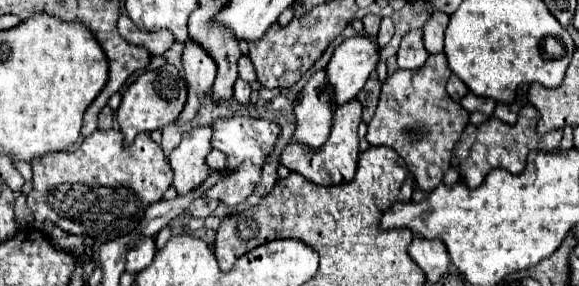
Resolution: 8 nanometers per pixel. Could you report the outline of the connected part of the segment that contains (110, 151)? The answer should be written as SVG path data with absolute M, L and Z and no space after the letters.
M96 130L88 138L84 138L82 146L76 152L42 154L42 158L34 158L30 166L34 174L32 178L34 192L28 194L28 208L34 214L34 226L42 228L44 222L52 222L70 234L98 238L98 240L116 240L134 232L140 220L144 218L146 208L152 202L162 200L162 194L170 188L174 176L162 148L148 134L138 134L136 140L128 148L124 148L120 130Z

